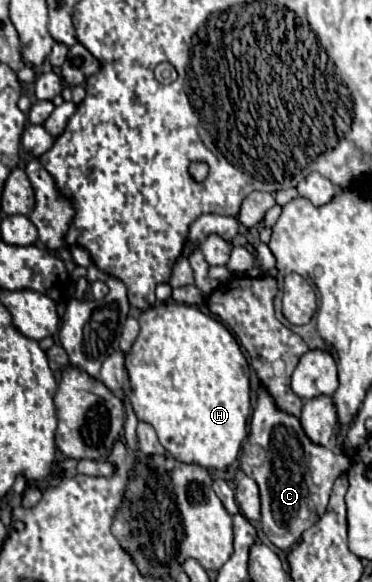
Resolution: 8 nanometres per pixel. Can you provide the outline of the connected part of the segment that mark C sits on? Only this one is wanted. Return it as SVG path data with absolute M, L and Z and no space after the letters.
M259 387L251 433L241 449L241 469L259 485L261 529L277 549L289 553L301 535L321 519L329 503L333 481L343 469L349 469L349 463L345 455L335 455L321 445L313 445L303 433L299 419L281 411L267 387Z

